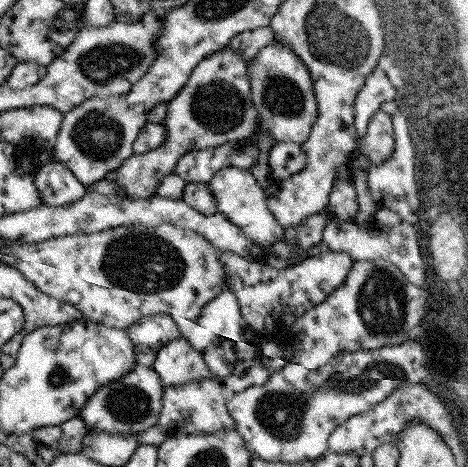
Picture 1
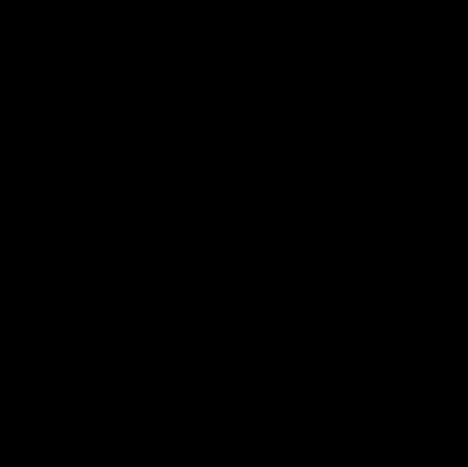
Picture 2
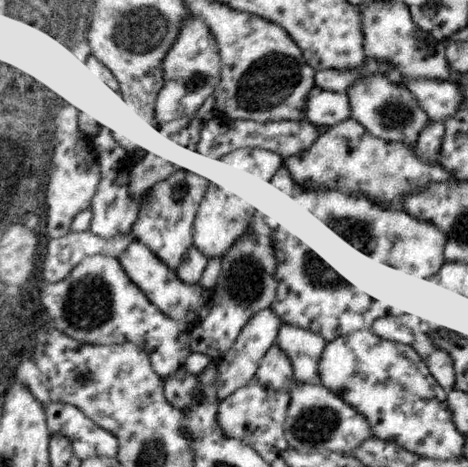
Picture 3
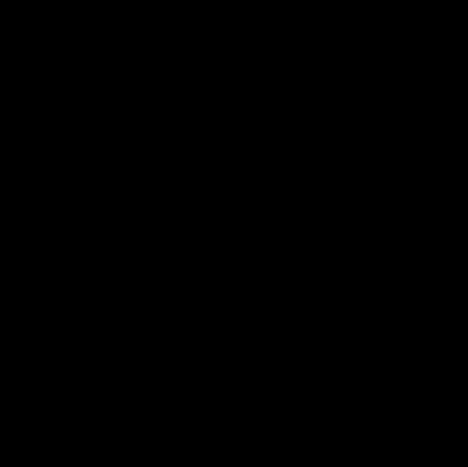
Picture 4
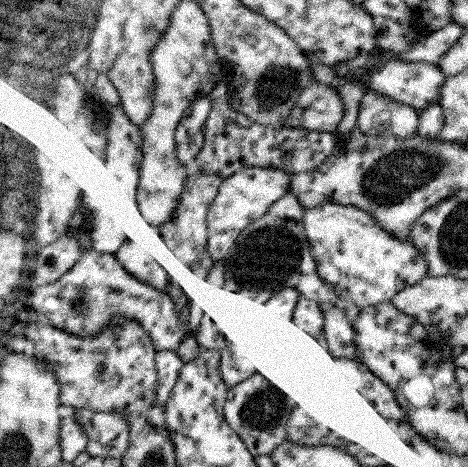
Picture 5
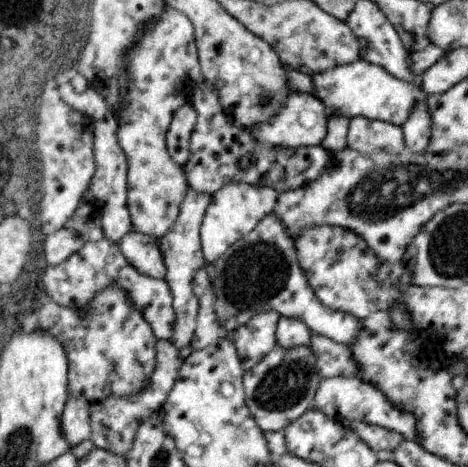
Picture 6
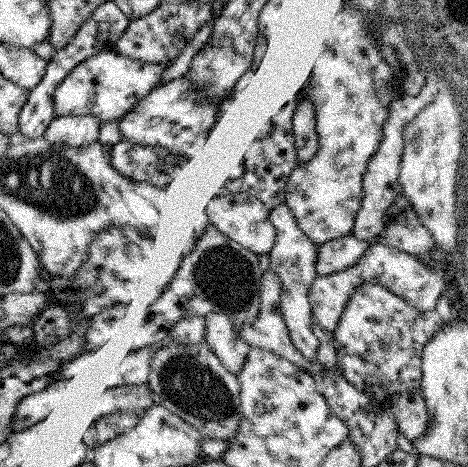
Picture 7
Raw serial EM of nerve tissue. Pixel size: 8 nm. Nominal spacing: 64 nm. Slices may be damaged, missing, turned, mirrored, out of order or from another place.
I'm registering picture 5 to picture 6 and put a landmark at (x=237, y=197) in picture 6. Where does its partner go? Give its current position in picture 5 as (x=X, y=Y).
(x=247, y=185)

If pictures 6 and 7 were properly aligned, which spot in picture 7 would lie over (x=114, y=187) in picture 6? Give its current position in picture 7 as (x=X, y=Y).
(x=372, y=195)

